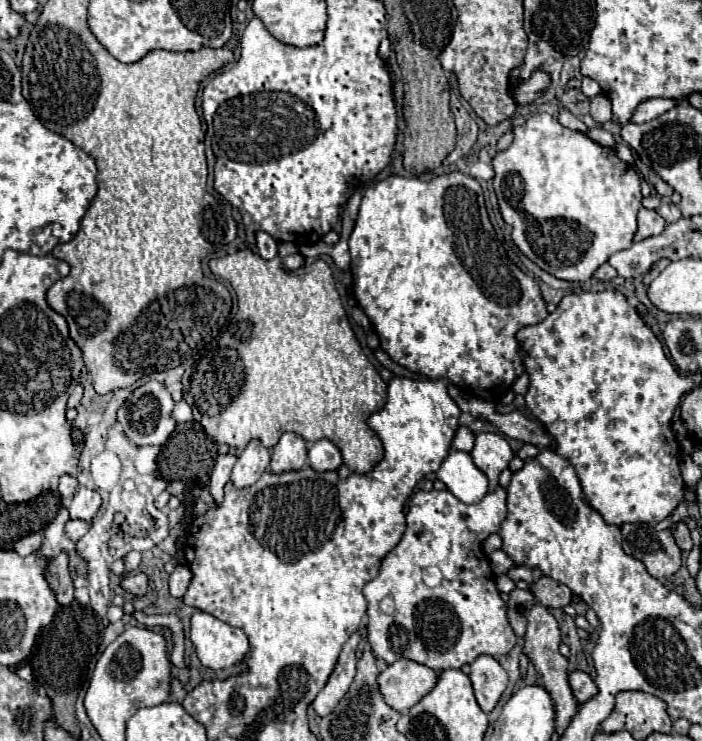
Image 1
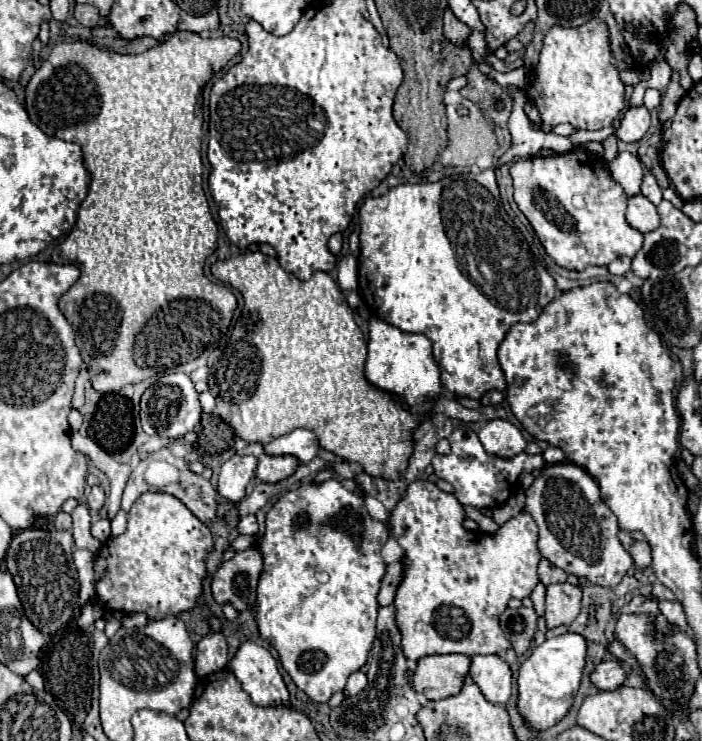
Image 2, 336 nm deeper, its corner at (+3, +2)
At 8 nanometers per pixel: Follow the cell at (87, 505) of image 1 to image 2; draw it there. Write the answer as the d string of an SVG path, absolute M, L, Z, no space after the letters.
M89 486L85 500L87 500L87 506L91 510L101 510L105 504L105 490L101 486Z

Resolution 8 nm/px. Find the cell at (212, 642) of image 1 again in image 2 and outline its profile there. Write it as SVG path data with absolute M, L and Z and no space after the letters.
M245 642L229 662L243 690L257 706L287 706L289 692L271 652L255 642Z

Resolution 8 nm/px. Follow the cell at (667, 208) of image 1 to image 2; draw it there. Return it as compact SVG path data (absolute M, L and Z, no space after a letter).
M645 172L643 176L643 182L641 182L641 194L647 196L653 204L659 204L661 202L661 188L657 186L657 180L653 174Z

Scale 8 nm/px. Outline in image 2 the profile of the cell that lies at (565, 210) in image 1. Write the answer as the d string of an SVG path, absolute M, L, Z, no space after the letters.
M573 150L559 156L549 156L549 158L529 158L529 160L511 164L511 176L513 176L513 188L515 188L515 202L519 210L527 216L537 238L545 246L547 254L559 266L569 270L583 270L589 264L607 266L619 256L633 258L641 250L643 234L631 228L625 220L627 194L607 172L603 158L583 150Z

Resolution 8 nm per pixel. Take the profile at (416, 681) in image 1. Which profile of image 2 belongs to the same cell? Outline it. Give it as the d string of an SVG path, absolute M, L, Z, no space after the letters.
M465 654L425 656L417 662L411 682L419 694L427 696L427 700L443 700L461 690L469 666L471 658Z

